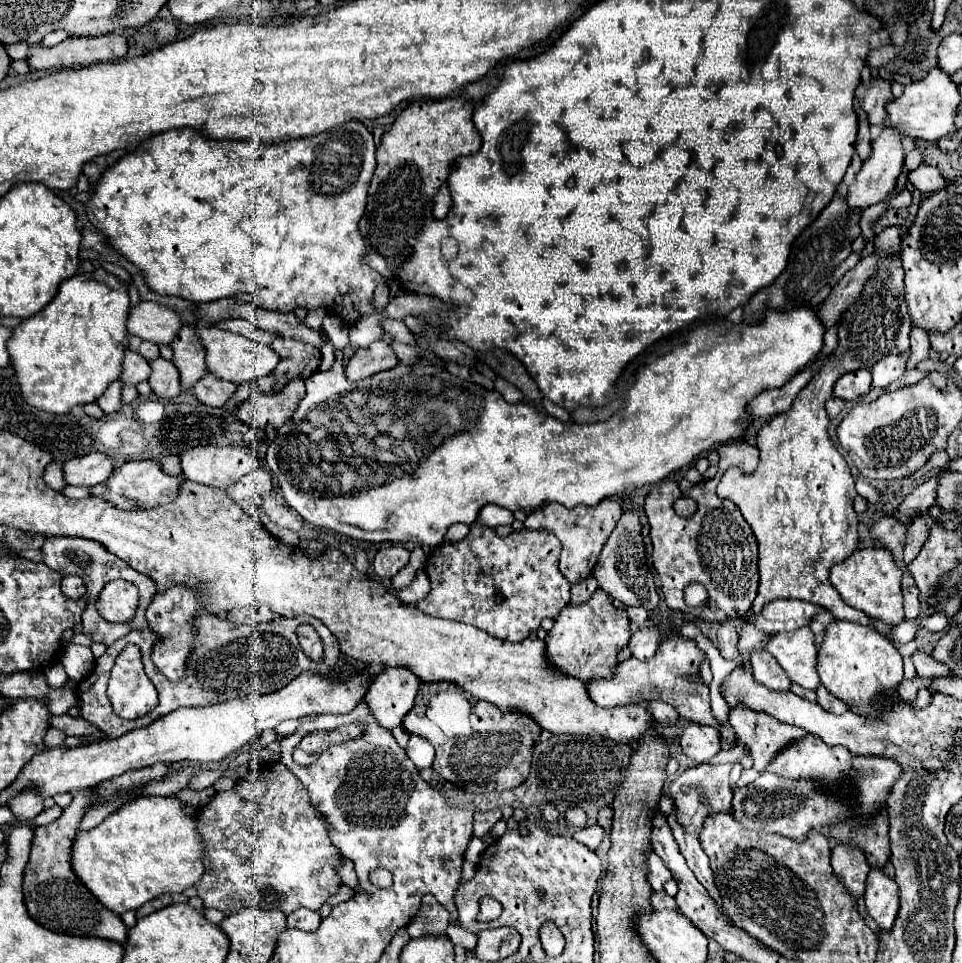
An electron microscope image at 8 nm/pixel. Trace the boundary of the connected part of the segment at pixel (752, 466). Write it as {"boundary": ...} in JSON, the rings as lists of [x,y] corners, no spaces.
{"boundary":[[[734,440],[734,442],[726,442],[718,448],[718,456],[720,456],[720,470],[718,472],[726,472],[730,466],[738,466],[744,472],[754,472],[758,466],[758,450],[756,446],[750,446],[746,442]]]}

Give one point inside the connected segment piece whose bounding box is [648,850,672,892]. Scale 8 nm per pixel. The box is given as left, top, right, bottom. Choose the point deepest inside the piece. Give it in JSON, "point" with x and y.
{"point":[659,874]}

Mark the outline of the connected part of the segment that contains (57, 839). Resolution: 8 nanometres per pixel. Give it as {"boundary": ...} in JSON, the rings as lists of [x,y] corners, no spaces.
{"boundary":[[[94,790],[74,794],[74,800],[68,808],[64,808],[62,816],[46,826],[36,828],[36,836],[32,842],[30,860],[24,874],[24,898],[28,914],[48,930],[72,934],[72,936],[98,936],[106,940],[116,940],[120,944],[128,938],[128,928],[122,918],[110,910],[106,910],[86,888],[84,884],[72,876],[70,870],[70,846],[78,834],[78,824],[84,810],[90,806],[94,798]]]}

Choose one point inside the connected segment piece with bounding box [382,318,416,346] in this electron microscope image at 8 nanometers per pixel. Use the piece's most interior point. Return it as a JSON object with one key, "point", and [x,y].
{"point":[397,329]}

